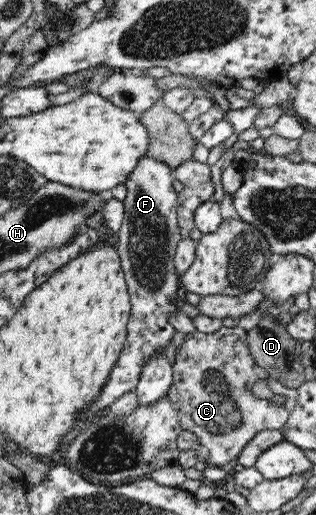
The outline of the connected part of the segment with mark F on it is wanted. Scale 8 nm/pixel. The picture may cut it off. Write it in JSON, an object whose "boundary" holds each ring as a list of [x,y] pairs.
{"boundary":[[[142,155],[140,158],[136,168],[123,183],[126,189],[122,201],[124,217],[121,228],[116,233],[116,251],[131,303],[127,336],[106,385],[97,400],[85,409],[81,419],[92,417],[100,409],[112,405],[112,401],[116,401],[122,393],[135,391],[142,365],[148,361],[150,355],[164,353],[177,330],[170,325],[168,317],[179,311],[172,302],[172,297],[175,297],[174,301],[183,298],[179,273],[174,267],[176,245],[182,238],[176,215],[178,193],[174,190],[173,170],[168,164],[154,159],[153,156]]]}

